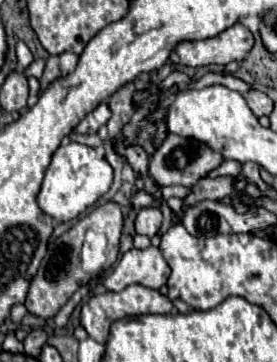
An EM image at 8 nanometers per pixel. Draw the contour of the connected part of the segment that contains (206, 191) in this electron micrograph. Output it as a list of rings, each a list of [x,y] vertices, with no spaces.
[[[218,176],[218,178],[202,178],[198,184],[194,184],[194,192],[184,198],[184,206],[196,204],[198,200],[218,200],[230,196],[234,190],[234,178],[232,176]]]

